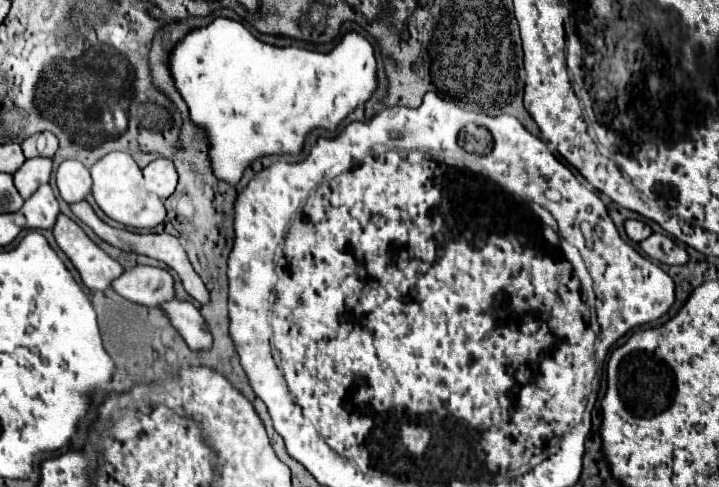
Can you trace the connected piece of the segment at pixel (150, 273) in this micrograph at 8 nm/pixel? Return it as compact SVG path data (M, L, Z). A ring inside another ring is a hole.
M146 265L124 271L124 275L112 283L112 289L124 299L146 307L160 307L162 303L176 299L174 277L166 269Z

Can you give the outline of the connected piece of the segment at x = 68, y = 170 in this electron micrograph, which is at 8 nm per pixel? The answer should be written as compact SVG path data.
M64 161L56 171L56 185L64 201L76 203L86 199L92 189L90 169L84 167L80 161Z

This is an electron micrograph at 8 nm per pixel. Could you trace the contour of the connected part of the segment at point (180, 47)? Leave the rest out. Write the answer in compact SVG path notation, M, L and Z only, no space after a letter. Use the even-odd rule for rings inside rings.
M216 17L206 27L190 29L184 39L180 39L172 47L168 55L168 71L178 93L188 105L192 123L204 129L208 137L208 163L214 177L228 185L238 185L244 169L260 157L300 155L310 131L336 129L350 113L356 111L358 105L372 99L374 91L378 89L374 47L358 31L344 33L332 51L318 53L300 47L274 47L262 43L240 21L232 21L226 17ZM286 95L292 97L292 113L284 111Z

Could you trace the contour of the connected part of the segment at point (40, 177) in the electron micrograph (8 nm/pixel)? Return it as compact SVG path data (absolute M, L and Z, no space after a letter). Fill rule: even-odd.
M34 157L24 161L24 165L14 173L14 183L22 199L28 199L42 183L48 183L52 175L52 159Z

